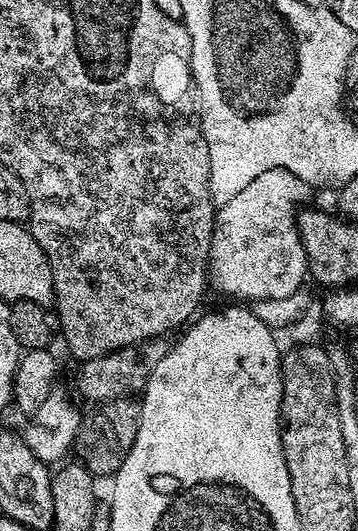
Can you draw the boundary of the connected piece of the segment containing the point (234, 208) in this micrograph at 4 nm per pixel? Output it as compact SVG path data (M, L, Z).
M273 168L248 182L248 186L244 186L244 190L236 194L236 198L228 198L228 202L217 209L210 239L208 276L213 285L215 282L222 291L248 298L250 302L288 298L299 292L305 285L302 283L308 280L308 269L304 246L298 233L298 214L309 201L306 199L309 198L310 192L311 185L299 176L286 168Z

